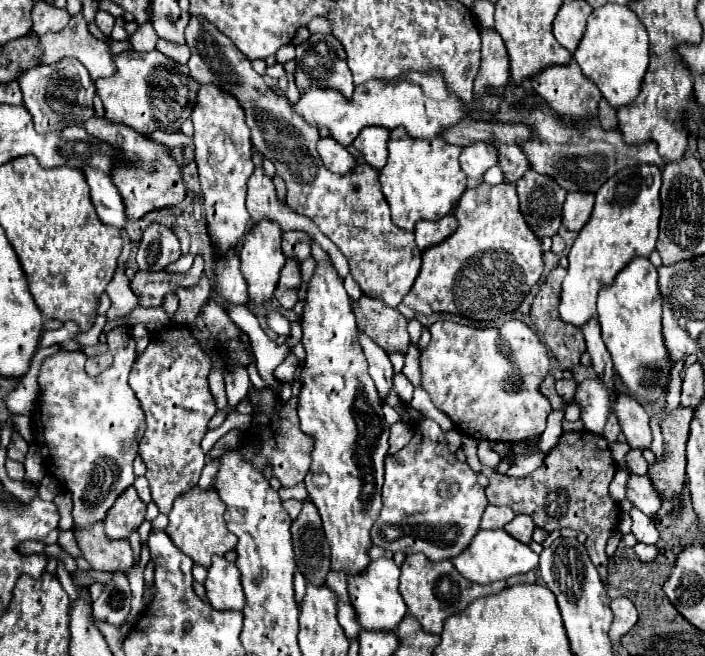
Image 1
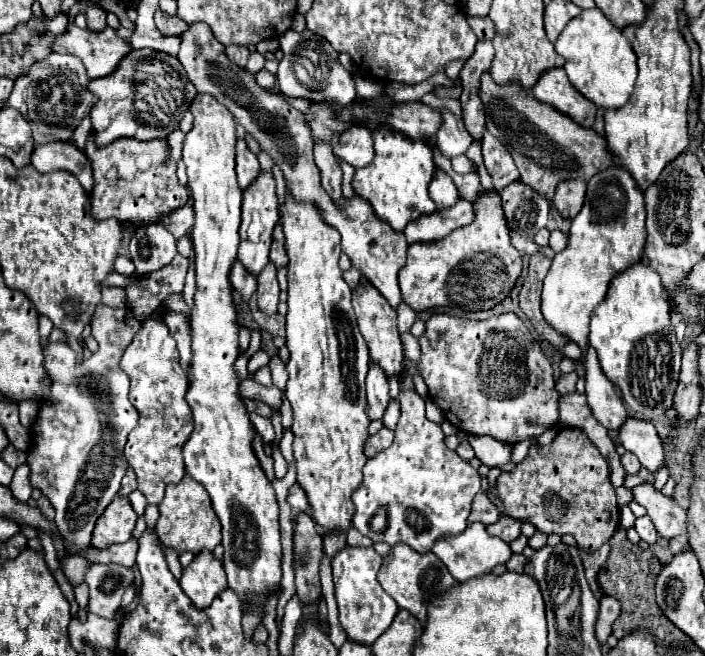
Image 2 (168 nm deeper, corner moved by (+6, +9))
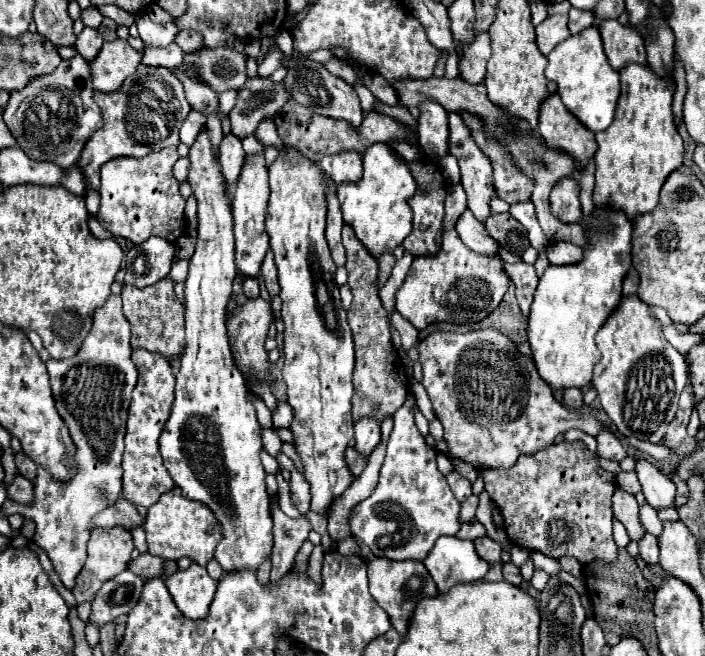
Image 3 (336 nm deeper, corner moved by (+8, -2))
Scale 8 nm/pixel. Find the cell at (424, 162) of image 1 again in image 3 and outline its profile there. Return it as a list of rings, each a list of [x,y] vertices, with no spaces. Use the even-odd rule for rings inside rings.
[[[372,144],[364,154],[362,154],[362,168],[364,174],[358,182],[348,182],[340,184],[336,190],[336,196],[342,206],[342,218],[344,224],[350,224],[356,238],[364,244],[370,256],[380,258],[384,252],[392,252],[396,246],[402,244],[402,240],[408,236],[412,230],[412,210],[408,208],[408,200],[412,198],[412,192],[416,192],[416,182],[412,180],[412,174],[408,172],[408,166],[404,164],[402,158],[398,158],[388,144]]]

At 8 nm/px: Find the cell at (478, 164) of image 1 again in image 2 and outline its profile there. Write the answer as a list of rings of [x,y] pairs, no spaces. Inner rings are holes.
[[[442,111],[442,117],[446,117],[446,121],[442,123],[442,129],[436,133],[438,151],[450,159],[466,155],[468,147],[472,145],[472,135],[466,131],[464,121],[448,111]]]

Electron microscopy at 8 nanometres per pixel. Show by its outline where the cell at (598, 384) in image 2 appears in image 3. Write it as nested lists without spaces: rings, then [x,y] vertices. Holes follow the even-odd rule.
[[[604,428],[604,432],[600,432],[600,436],[596,436],[596,452],[600,458],[606,460],[616,460],[622,462],[626,458],[626,448],[622,446],[622,442],[614,436],[614,432],[610,428]]]

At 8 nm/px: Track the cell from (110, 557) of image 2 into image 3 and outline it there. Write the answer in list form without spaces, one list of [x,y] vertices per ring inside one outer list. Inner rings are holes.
[[[142,554],[138,560],[130,562],[128,566],[130,572],[134,572],[136,576],[150,580],[150,578],[162,578],[164,572],[164,560],[158,556],[150,556],[150,554]]]

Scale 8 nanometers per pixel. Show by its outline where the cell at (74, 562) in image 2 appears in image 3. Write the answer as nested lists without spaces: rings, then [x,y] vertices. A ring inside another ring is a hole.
[[[92,530],[88,540],[88,560],[76,578],[72,594],[78,602],[90,602],[106,580],[112,580],[128,568],[130,552],[134,550],[128,532]]]

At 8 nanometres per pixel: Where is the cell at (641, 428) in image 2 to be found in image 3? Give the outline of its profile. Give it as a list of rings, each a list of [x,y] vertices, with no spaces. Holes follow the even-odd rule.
[[[636,460],[636,474],[638,474],[638,480],[642,484],[642,492],[646,496],[646,502],[654,510],[676,508],[674,506],[676,486],[674,486],[674,482],[666,474],[662,474],[660,470],[656,470],[646,460]]]

